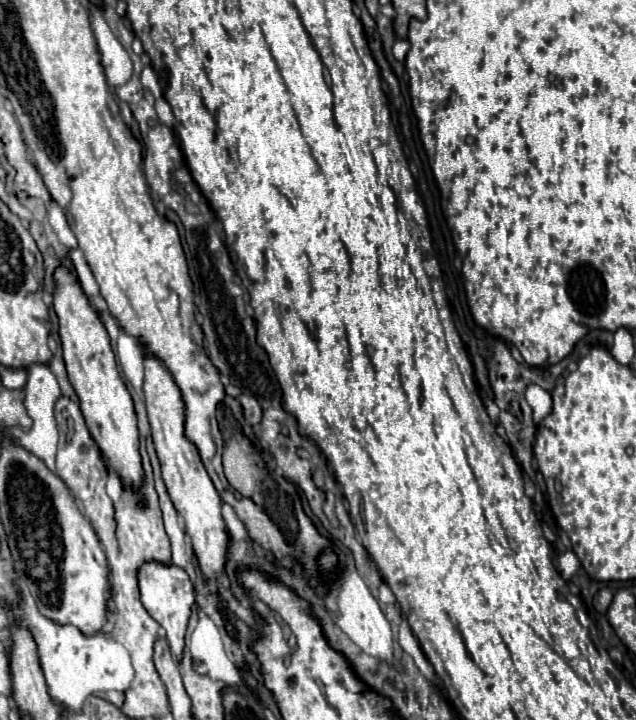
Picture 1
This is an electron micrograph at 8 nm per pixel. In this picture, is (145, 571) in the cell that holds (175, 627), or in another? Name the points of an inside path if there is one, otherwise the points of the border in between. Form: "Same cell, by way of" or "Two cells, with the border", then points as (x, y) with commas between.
Same cell, by way of (180, 614)

